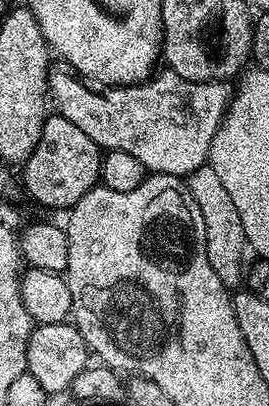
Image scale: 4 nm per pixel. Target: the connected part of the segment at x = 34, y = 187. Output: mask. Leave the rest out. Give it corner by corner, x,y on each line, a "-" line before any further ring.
58,113
48,114
45,125
41,129
41,141
37,141
37,149
28,157
27,162
22,164
23,179
21,175
21,187
27,190
27,195
35,203
40,203
43,207
70,207
85,193
89,193
100,182
99,170
103,164
104,152
95,144
93,137
88,137
73,125
64,115

